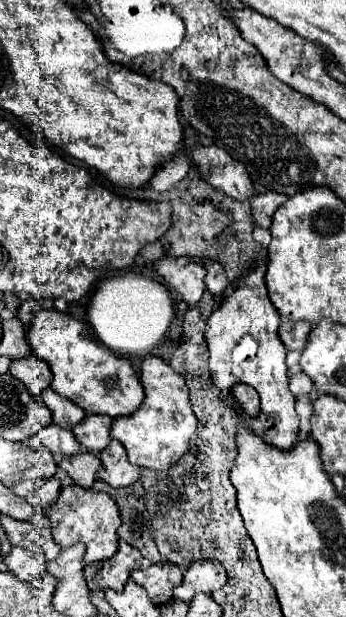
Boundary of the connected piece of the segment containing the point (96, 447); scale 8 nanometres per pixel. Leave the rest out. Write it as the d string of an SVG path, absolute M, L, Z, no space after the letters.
M86 415L78 427L72 427L72 433L86 451L98 455L110 443L110 425L112 419L108 415Z

